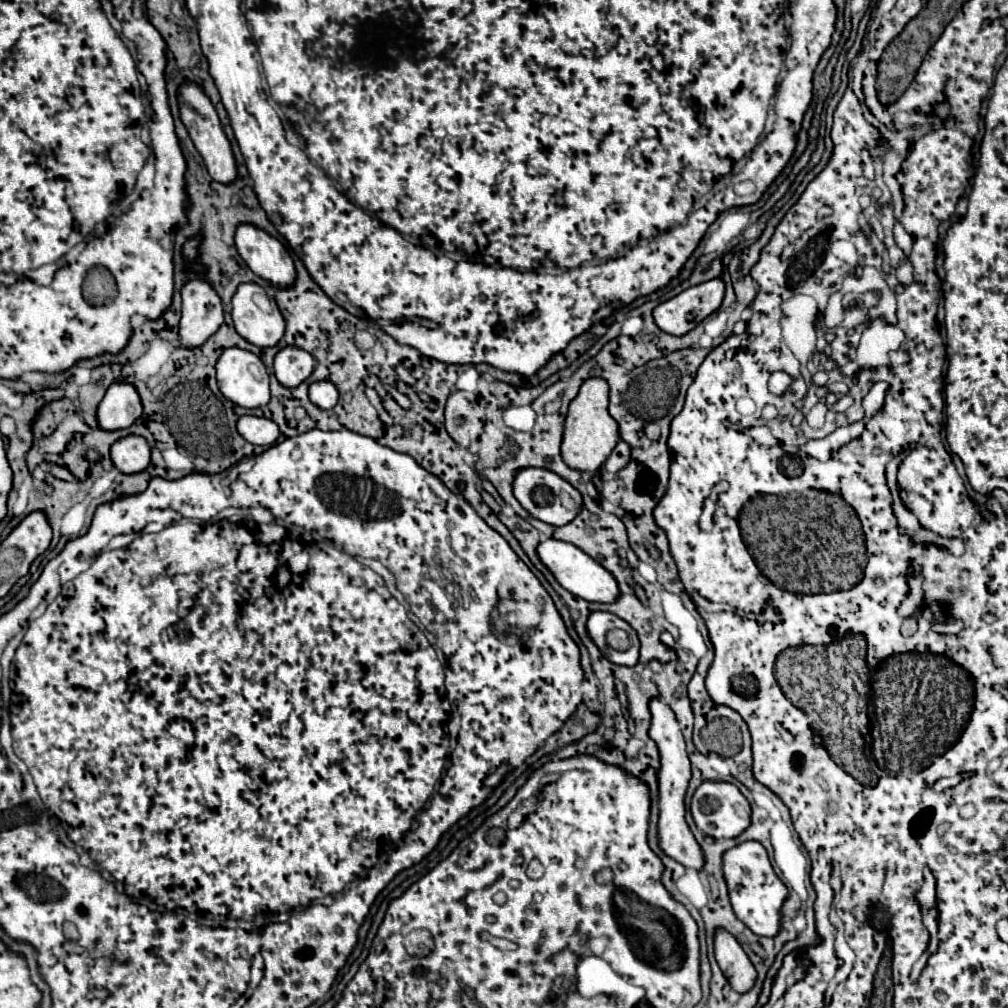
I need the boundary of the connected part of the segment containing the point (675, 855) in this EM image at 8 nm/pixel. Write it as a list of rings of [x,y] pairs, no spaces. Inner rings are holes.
[[[659,698],[651,700],[649,704],[651,708],[651,738],[657,742],[659,746],[659,754],[661,754],[661,770],[659,770],[659,844],[663,848],[663,852],[667,856],[671,856],[673,860],[677,860],[679,864],[683,864],[685,868],[691,868],[695,872],[699,872],[705,866],[705,856],[701,846],[697,844],[693,832],[689,830],[687,822],[685,822],[685,792],[689,786],[689,778],[691,778],[691,766],[689,766],[689,758],[685,752],[685,740],[683,734],[679,730],[677,718],[673,714],[673,710],[663,704]]]

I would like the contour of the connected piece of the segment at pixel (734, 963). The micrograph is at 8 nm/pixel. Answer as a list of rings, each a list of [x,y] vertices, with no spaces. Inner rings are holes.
[[[717,930],[715,934],[715,958],[737,994],[745,994],[755,986],[757,970],[743,952],[741,944],[725,930]]]

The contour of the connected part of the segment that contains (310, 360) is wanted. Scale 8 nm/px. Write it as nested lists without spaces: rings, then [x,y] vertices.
[[[295,346],[283,348],[275,356],[275,376],[285,388],[297,388],[301,382],[305,382],[315,368],[315,358]]]

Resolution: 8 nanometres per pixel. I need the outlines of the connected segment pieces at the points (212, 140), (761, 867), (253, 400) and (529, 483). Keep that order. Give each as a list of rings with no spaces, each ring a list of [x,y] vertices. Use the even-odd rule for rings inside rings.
[[[185,82],[179,90],[179,110],[181,110],[181,120],[195,144],[195,148],[199,150],[199,154],[203,156],[203,162],[211,174],[213,180],[221,182],[221,184],[231,184],[237,178],[237,164],[235,164],[235,156],[231,150],[231,142],[227,140],[219,116],[213,108],[213,104],[209,102],[209,98],[205,96],[205,92],[191,82]]]
[[[743,842],[727,850],[723,856],[723,872],[735,916],[757,936],[777,936],[781,930],[781,906],[789,898],[789,890],[775,874],[765,848],[759,842]]]
[[[229,348],[217,362],[221,394],[241,408],[261,408],[269,402],[269,374],[265,364],[247,350]]]
[[[525,468],[519,470],[513,482],[513,494],[521,502],[521,506],[537,520],[551,524],[551,526],[565,526],[581,512],[581,494],[561,476],[549,472],[545,468]]]

